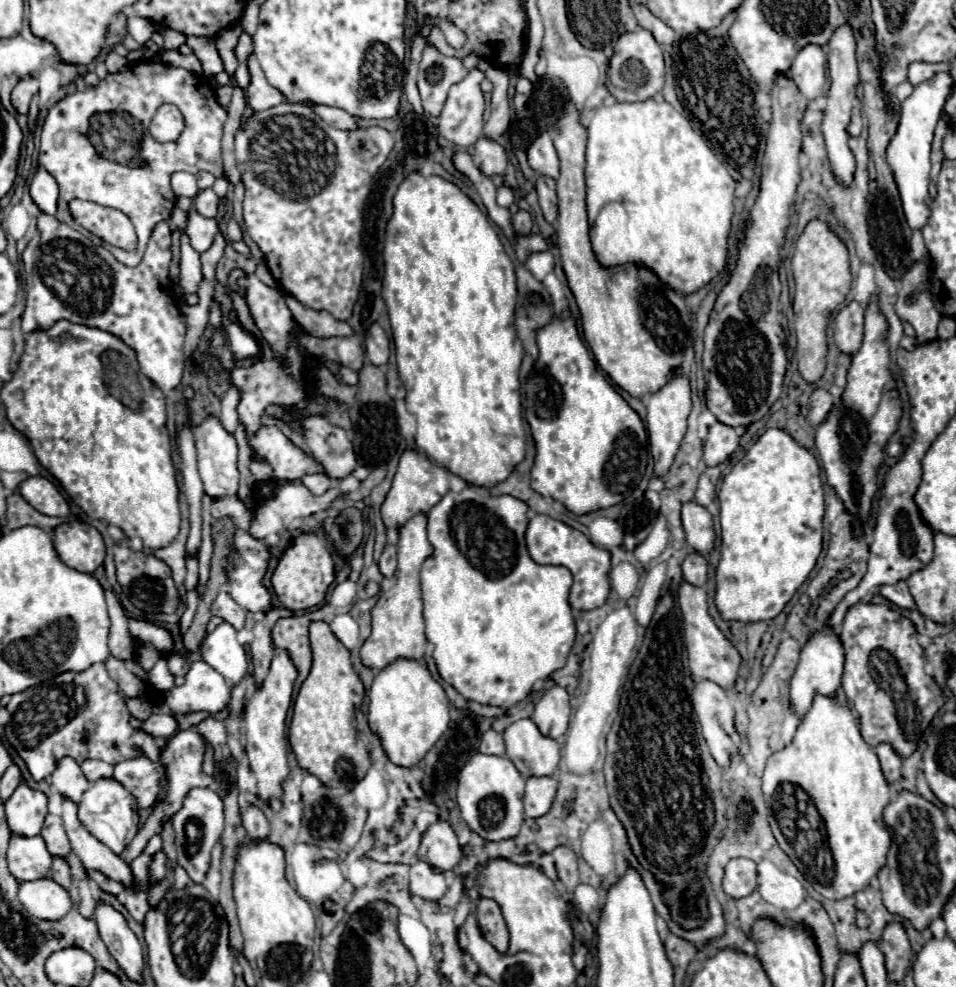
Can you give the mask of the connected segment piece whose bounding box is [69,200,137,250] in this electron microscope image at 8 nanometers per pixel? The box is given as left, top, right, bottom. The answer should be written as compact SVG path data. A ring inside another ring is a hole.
M71 200L69 208L73 220L91 234L99 236L103 242L119 246L123 250L133 250L137 246L137 234L133 232L133 224L129 216L125 216L121 210L93 204L87 200Z

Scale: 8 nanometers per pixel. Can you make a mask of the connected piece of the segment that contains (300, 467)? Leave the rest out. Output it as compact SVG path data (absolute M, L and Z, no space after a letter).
M275 424L261 426L249 444L273 468L271 482L287 480L289 484L301 484L303 474L325 470L317 458L295 446Z

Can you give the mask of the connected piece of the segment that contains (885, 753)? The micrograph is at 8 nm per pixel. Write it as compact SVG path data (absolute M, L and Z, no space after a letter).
M879 744L875 748L877 756L879 756L879 762L881 762L881 768L883 768L883 774L887 778L889 784L897 782L901 778L901 756L897 756L897 752L893 752L893 746L891 744Z

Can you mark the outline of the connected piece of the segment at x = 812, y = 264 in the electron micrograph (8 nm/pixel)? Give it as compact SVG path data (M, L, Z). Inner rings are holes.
M811 220L795 244L795 254L791 260L795 276L795 334L797 334L797 362L799 372L807 384L815 384L825 372L825 354L827 354L827 320L829 314L845 300L851 288L849 256L845 244L833 234L821 220ZM825 352L825 354L823 354Z

